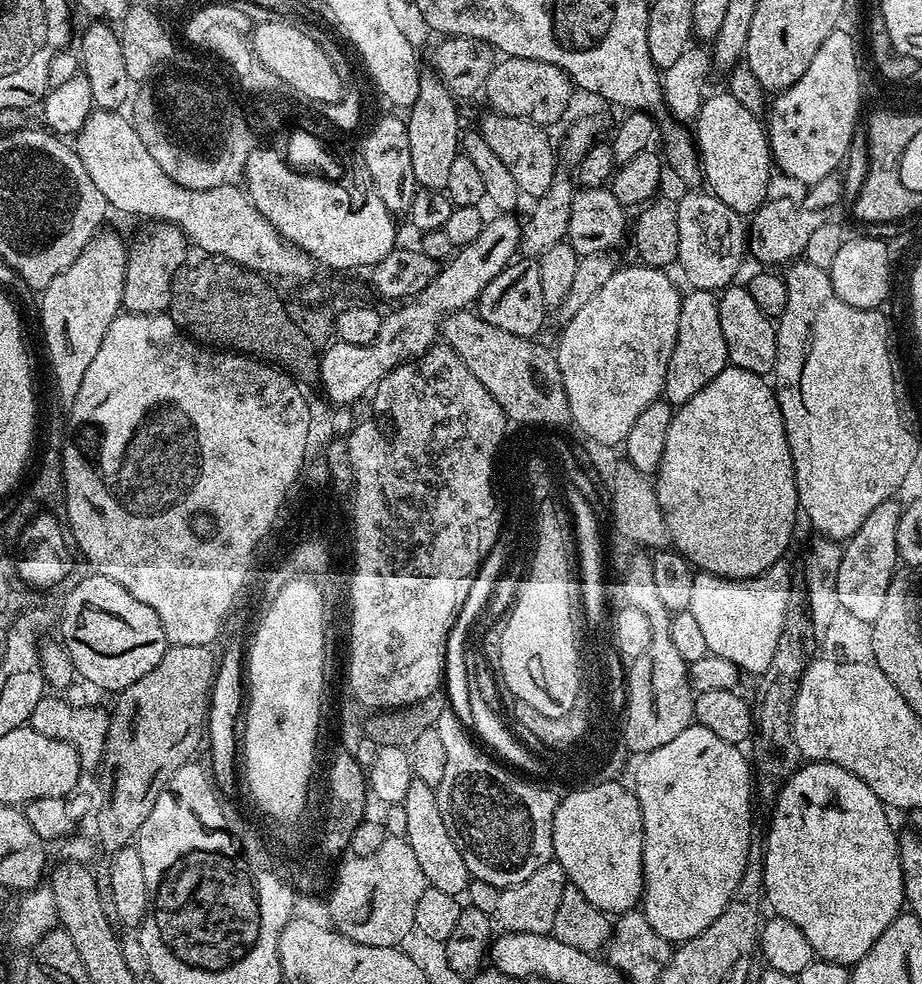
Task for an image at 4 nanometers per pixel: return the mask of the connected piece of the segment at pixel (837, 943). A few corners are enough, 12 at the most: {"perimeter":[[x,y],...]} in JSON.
{"perimeter":[[808,762],[766,828],[763,899],[856,965],[905,907],[889,809]]}

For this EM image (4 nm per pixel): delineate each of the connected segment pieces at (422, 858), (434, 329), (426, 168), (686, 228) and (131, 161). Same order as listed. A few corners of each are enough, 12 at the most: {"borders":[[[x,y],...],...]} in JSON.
{"borders":[[[413,778],[403,805],[427,887],[455,897],[470,877],[435,788]],[[496,214],[424,290],[384,316],[372,344],[336,340],[363,401],[437,343],[520,250],[521,221]],[[421,75],[406,112],[419,187],[444,190],[461,151],[457,97]],[[711,191],[676,200],[678,268],[692,288],[733,283],[741,213]],[[123,111],[74,147],[109,209],[179,224],[201,253],[308,282],[308,253],[232,182],[178,186]]]}

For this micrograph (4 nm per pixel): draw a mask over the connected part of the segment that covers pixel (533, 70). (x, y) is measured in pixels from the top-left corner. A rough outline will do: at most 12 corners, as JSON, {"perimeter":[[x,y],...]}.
{"perimeter":[[510,56],[490,70],[488,108],[549,126],[574,85],[550,62]]}

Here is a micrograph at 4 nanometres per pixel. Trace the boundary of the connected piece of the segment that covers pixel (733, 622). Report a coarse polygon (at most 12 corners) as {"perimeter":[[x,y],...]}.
{"perimeter":[[794,573],[696,574],[688,611],[711,655],[770,668]]}

